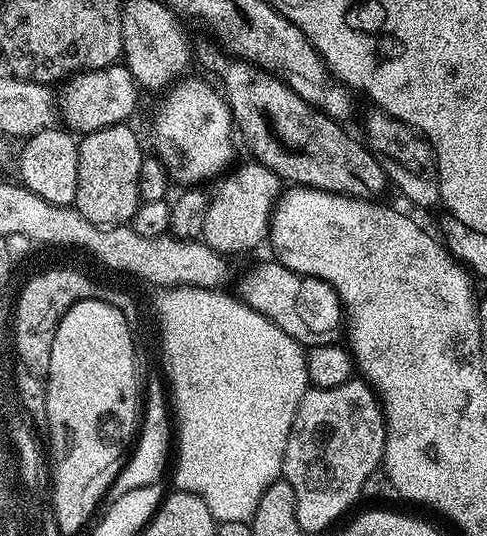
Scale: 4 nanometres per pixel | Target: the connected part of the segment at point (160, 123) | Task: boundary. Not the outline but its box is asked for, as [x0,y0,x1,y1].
[154,78,236,184]

